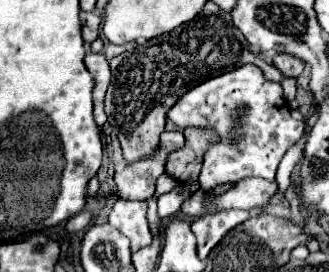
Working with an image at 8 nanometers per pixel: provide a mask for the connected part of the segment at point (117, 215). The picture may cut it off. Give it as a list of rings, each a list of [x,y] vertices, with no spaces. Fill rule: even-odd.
[[[119,198],[113,204],[107,222],[131,240],[133,252],[151,242],[151,232],[147,224],[147,202],[131,202]]]

